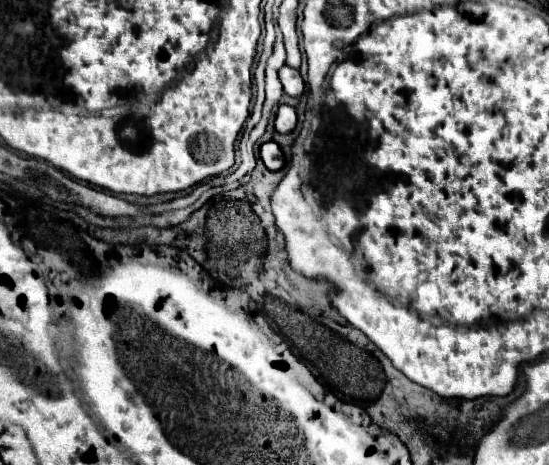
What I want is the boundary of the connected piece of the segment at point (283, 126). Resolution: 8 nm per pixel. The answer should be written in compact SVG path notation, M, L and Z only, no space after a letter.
M280 105L274 125L276 125L278 133L290 133L296 127L296 111L294 111L294 107Z

